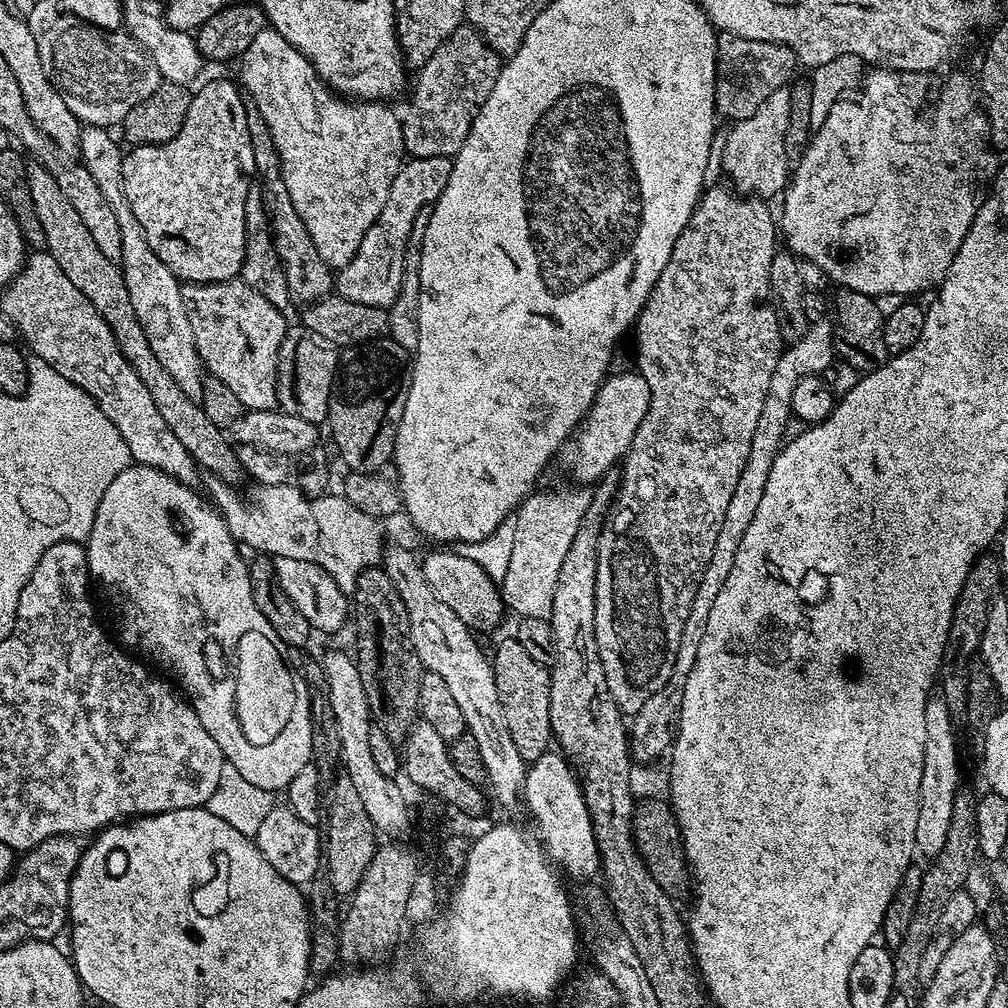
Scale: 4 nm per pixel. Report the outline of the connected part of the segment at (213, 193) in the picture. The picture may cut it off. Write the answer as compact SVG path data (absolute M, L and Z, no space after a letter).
M212 80L195 89L190 110L186 110L186 122L182 122L182 130L178 130L170 142L138 144L124 152L124 199L134 218L138 218L138 226L142 226L146 242L150 242L150 250L162 258L177 280L189 284L235 280L244 264L244 207L248 189L254 184L256 163L250 146L250 130L246 130L246 100L241 89L233 84L228 80Z

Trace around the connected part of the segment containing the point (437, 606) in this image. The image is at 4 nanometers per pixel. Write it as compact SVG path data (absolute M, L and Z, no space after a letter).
M390 542L385 545L380 564L404 602L412 646L423 669L444 679L461 707L465 729L481 751L487 783L490 782L493 792L504 802L519 797L528 766L507 729L487 653L480 650L469 626L430 589L418 556L416 558L406 547Z

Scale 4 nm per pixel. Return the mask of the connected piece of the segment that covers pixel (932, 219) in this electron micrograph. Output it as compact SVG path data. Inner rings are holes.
M891 66L873 67L863 77L858 90L830 106L826 122L822 122L822 126L813 131L807 150L800 163L795 165L788 187L782 193L784 209L778 212L778 232L783 247L801 261L809 260L814 267L821 268L840 288L849 288L852 292L861 292L873 298L882 294L916 298L919 292L931 293L939 289L954 262L954 254L958 254L958 246L962 246L976 212L982 206L985 196L989 195L992 182L1000 170L1002 160L997 149L992 147L987 111L982 107L981 101L980 104L976 101L977 85L973 81L971 84L964 76L948 76L941 82L940 88L935 88L932 78L927 72L898 72Z

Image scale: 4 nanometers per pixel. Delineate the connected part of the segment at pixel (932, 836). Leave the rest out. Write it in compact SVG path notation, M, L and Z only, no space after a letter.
M933 694L928 698L926 706L926 754L922 764L922 786L920 787L920 809L918 810L918 830L916 843L919 851L925 852L928 858L935 858L946 845L950 829L951 814L954 811L956 792L962 787L960 781L960 760L956 754L956 734L952 730L953 717L939 695Z

